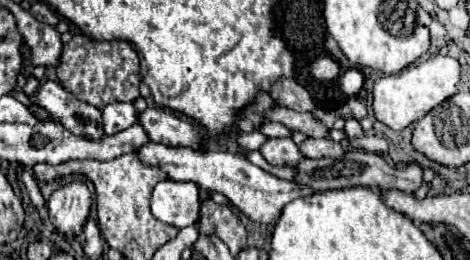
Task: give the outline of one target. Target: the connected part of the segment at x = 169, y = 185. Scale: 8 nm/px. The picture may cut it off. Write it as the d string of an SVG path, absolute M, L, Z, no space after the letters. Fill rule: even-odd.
M171 179L157 183L151 197L151 213L161 223L177 229L193 225L199 215L199 187Z

